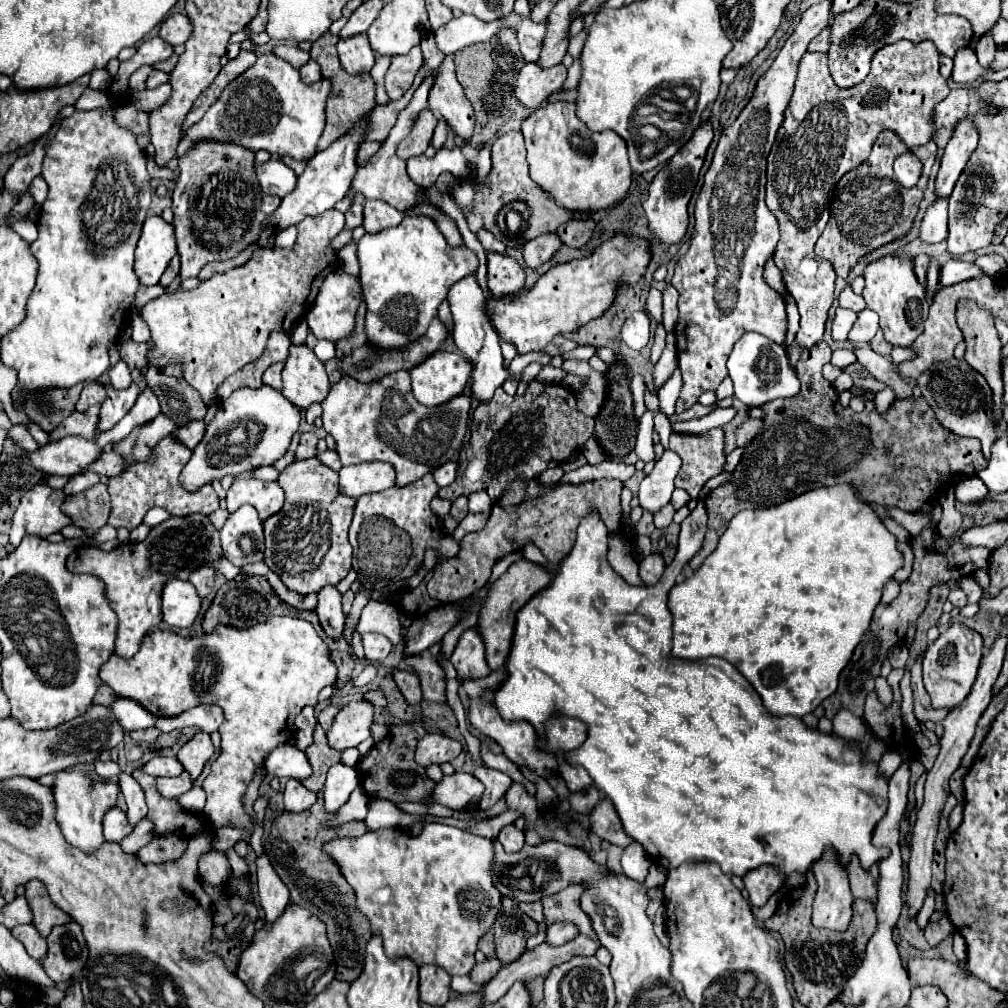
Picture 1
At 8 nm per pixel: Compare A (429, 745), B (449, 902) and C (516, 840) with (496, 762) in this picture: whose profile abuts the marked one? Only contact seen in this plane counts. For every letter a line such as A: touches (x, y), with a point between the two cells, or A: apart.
A: apart
B: apart
C: apart

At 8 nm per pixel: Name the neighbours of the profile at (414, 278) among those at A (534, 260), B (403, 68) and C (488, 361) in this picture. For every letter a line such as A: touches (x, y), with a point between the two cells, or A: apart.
A: apart
B: apart
C: touches (456, 282)

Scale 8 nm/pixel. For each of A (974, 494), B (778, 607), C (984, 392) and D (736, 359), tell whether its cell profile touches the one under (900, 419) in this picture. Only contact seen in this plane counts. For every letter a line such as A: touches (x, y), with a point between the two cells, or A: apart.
A: touches (960, 476)
B: touches (779, 504)
C: touches (953, 432)
D: touches (790, 396)

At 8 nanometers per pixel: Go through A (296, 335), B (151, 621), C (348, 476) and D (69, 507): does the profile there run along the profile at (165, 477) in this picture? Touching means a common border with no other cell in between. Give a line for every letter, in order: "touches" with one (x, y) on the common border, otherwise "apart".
A: apart
B: touches (189, 515)
C: apart
D: touches (110, 502)

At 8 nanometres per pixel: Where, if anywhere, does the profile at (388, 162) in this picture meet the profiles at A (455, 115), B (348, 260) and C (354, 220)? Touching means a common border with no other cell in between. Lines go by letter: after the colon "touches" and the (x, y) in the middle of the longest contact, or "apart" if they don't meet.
A: touches (429, 89)
B: apart
C: touches (360, 195)

